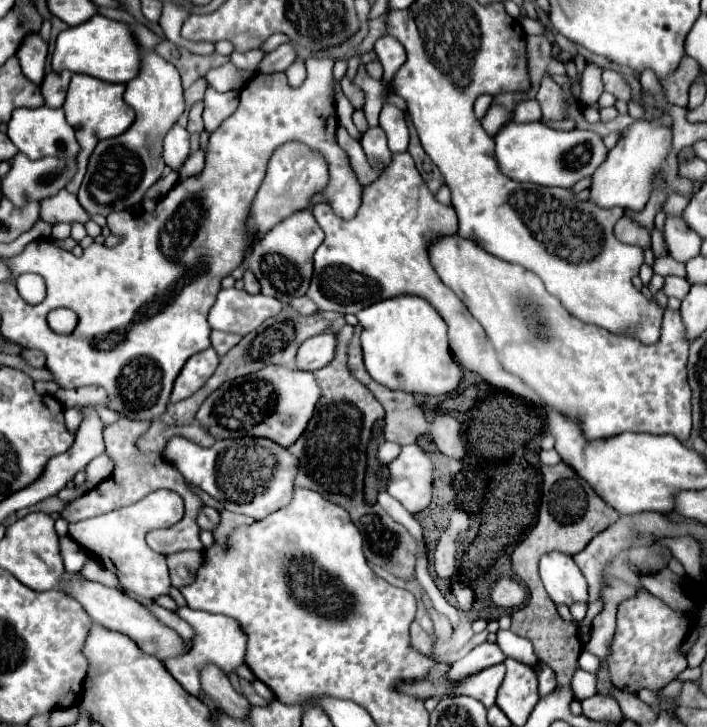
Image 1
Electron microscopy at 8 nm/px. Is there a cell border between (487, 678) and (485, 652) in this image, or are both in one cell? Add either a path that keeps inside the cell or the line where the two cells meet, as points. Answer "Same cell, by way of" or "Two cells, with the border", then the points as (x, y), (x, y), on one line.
Two cells, with the border (452, 683), (460, 682), (463, 678), (479, 673), (482, 669), (487, 669), (500, 663), (504, 664)

